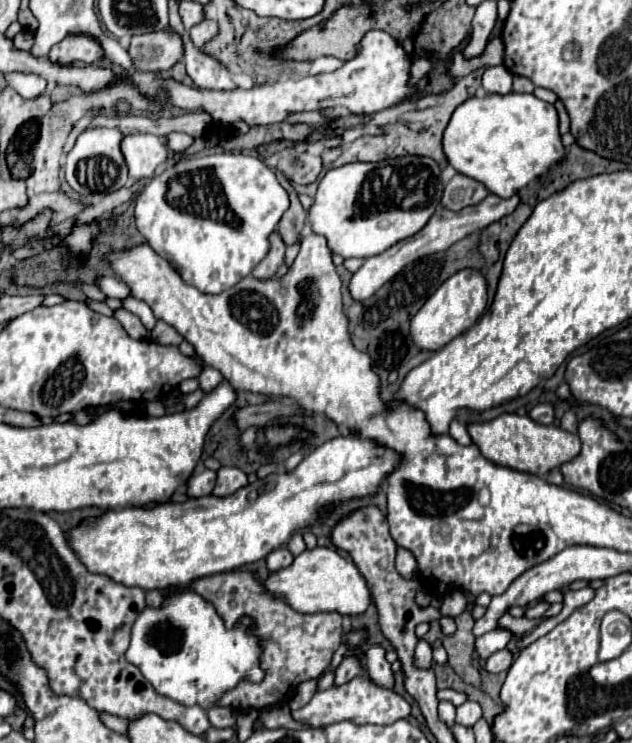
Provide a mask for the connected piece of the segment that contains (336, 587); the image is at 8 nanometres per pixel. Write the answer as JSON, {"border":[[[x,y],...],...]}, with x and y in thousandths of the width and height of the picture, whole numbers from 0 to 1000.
{"border":[[[508,735],[476,743],[457,764],[429,773],[419,781],[419,791],[435,802],[448,802],[460,818],[479,826],[536,824],[543,829],[562,829],[581,824],[581,818],[590,813],[587,791],[581,789],[574,773],[568,773],[562,756],[546,754],[533,740]]]}

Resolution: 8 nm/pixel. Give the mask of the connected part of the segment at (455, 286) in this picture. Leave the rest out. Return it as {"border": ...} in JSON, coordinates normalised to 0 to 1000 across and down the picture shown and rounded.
{"border":[[[736,361],[720,366],[695,390],[666,412],[666,417],[650,431],[650,452],[653,460],[666,471],[695,471],[726,450],[733,450],[742,439],[755,433],[771,412],[771,377],[752,361]]]}

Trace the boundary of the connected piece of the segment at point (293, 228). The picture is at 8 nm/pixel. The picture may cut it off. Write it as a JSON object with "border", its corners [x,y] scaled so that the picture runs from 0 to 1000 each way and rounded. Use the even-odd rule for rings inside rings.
{"border":[[[448,242],[448,250],[454,253],[457,264],[460,264],[460,275],[457,275],[454,285],[448,288],[448,293],[441,296],[438,310],[441,310],[441,315],[445,315],[445,320],[448,320],[451,328],[464,328],[464,326],[473,323],[473,312],[479,307],[486,285],[479,283],[479,277],[473,272],[473,264],[470,264],[470,258],[464,258],[460,248],[454,242]]]}

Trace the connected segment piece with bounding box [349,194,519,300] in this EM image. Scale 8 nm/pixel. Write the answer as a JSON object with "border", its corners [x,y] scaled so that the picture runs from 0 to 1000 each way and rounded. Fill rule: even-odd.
{"border":[[[771,261],[771,266],[764,266],[764,272],[752,275],[752,277],[742,277],[742,280],[733,280],[726,285],[714,285],[714,283],[691,283],[682,296],[672,301],[672,307],[666,307],[660,315],[628,326],[625,331],[619,331],[616,336],[597,342],[597,345],[587,345],[578,350],[578,355],[559,369],[555,380],[552,380],[552,393],[562,404],[578,404],[584,401],[587,396],[593,396],[593,390],[600,390],[609,380],[616,380],[625,369],[631,369],[638,363],[641,355],[666,347],[666,345],[676,345],[676,342],[685,342],[685,339],[695,339],[695,336],[707,336],[714,328],[720,328],[723,323],[755,312],[755,310],[764,310],[771,307],[774,301],[793,296],[796,291],[809,288],[821,275],[821,264],[812,261],[809,266],[790,266],[783,261]]]}

